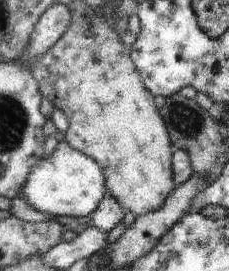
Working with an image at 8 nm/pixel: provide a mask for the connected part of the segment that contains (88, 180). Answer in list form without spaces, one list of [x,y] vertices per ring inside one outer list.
[[[65,140],[60,141],[54,151],[45,156],[28,175],[21,191],[28,203],[41,213],[53,217],[83,217],[93,213],[99,202],[108,193],[107,180],[103,179],[104,170],[81,150],[71,147]]]

